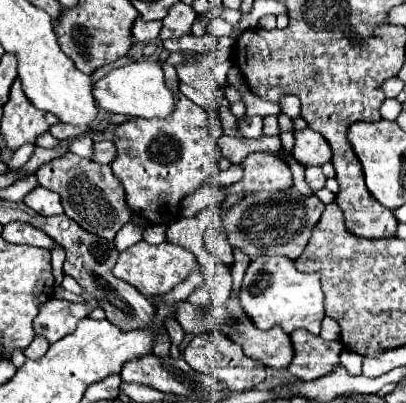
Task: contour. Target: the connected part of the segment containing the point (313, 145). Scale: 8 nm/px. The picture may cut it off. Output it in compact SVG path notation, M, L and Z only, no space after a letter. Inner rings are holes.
M304 128L304 130L296 130L294 138L296 138L296 144L292 148L292 156L300 164L322 166L322 164L330 162L332 150L328 148L328 142L324 142L324 138L320 134L312 132L310 128Z

